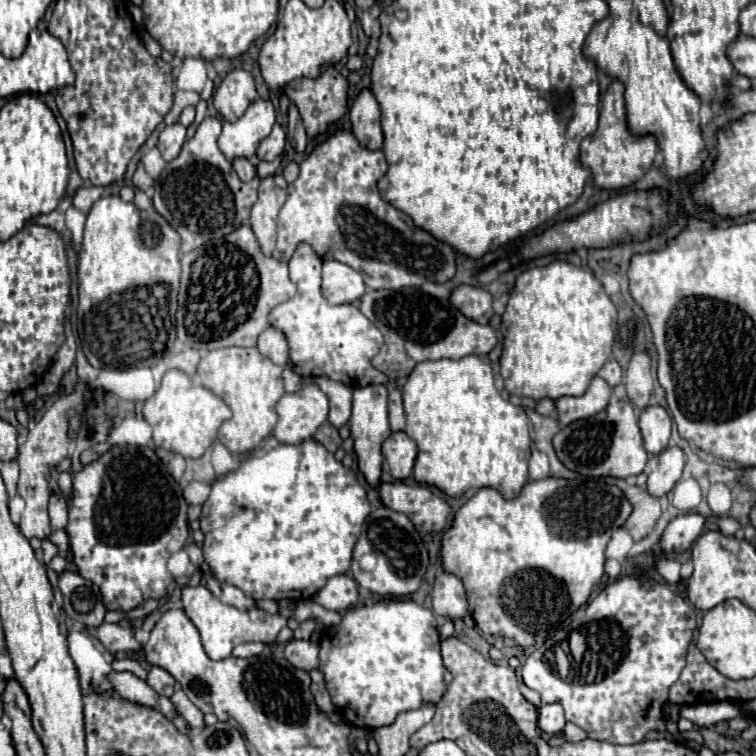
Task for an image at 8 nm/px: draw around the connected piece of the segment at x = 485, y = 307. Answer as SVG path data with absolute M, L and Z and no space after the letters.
M460 285L454 289L452 293L452 305L466 315L472 321L480 321L480 323L490 323L494 309L492 309L492 295L482 289L482 287L470 287L470 285Z

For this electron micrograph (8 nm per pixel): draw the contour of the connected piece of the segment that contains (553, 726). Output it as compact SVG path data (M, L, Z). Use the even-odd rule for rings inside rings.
M552 703L552 705L542 705L538 709L538 727L550 735L556 735L564 729L564 711L558 703Z

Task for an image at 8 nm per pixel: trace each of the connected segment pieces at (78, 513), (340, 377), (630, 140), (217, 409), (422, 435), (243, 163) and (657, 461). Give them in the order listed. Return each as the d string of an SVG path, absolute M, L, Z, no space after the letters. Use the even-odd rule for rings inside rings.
M116 445L104 453L104 457L74 475L72 505L68 509L68 537L74 551L74 565L78 567L78 575L100 587L108 611L128 613L142 605L144 599L160 599L166 595L168 585L174 579L166 563L188 539L186 511L188 503L182 497L180 485L152 449Z
M300 243L290 259L290 277L296 283L298 293L286 303L274 307L270 313L270 325L282 331L288 339L290 363L294 371L302 377L310 377L316 371L316 375L326 375L332 381L344 383L348 387L386 383L388 377L370 365L372 357L384 343L382 333L362 315L356 305L330 305L322 295L320 275L322 259L308 243Z
M614 79L602 97L600 123L596 133L588 135L580 145L580 161L584 167L592 171L596 187L602 189L622 189L630 187L638 179L642 179L650 165L654 163L658 151L658 141L654 135L634 135L626 123L626 107L624 107L624 83Z
M172 369L162 377L158 391L144 403L144 419L152 427L152 437L156 445L166 451L180 453L182 457L200 457L218 435L224 421L232 417L228 405L216 397L204 385L198 385L190 375L180 369Z
M468 355L458 361L422 361L410 373L402 393L406 433L418 443L418 459L414 465L414 477L418 483L434 485L450 497L460 497L472 487L492 487L496 491L502 491L502 495L508 499L520 493L528 479L528 417L522 407L516 407L510 401L502 399L502 395L494 387L494 375L488 363L484 363L478 355Z
M236 159L232 165L234 165L234 171L238 173L240 181L252 181L256 177L256 169L248 159Z
M668 445L662 453L652 455L648 461L648 493L652 493L654 497L664 497L682 477L684 463L686 455L676 445Z

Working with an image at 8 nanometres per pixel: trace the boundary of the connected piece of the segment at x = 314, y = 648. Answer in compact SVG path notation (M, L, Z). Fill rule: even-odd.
M288 641L286 643L286 649L284 649L284 657L296 665L298 669L304 669L304 671L310 671L310 669L316 669L318 667L318 653L320 653L320 645L316 641Z

